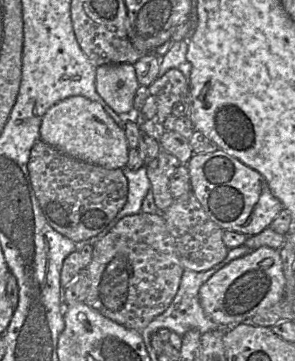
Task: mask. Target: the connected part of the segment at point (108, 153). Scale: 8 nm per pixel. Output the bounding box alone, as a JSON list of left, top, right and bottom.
[40,96,130,169]

